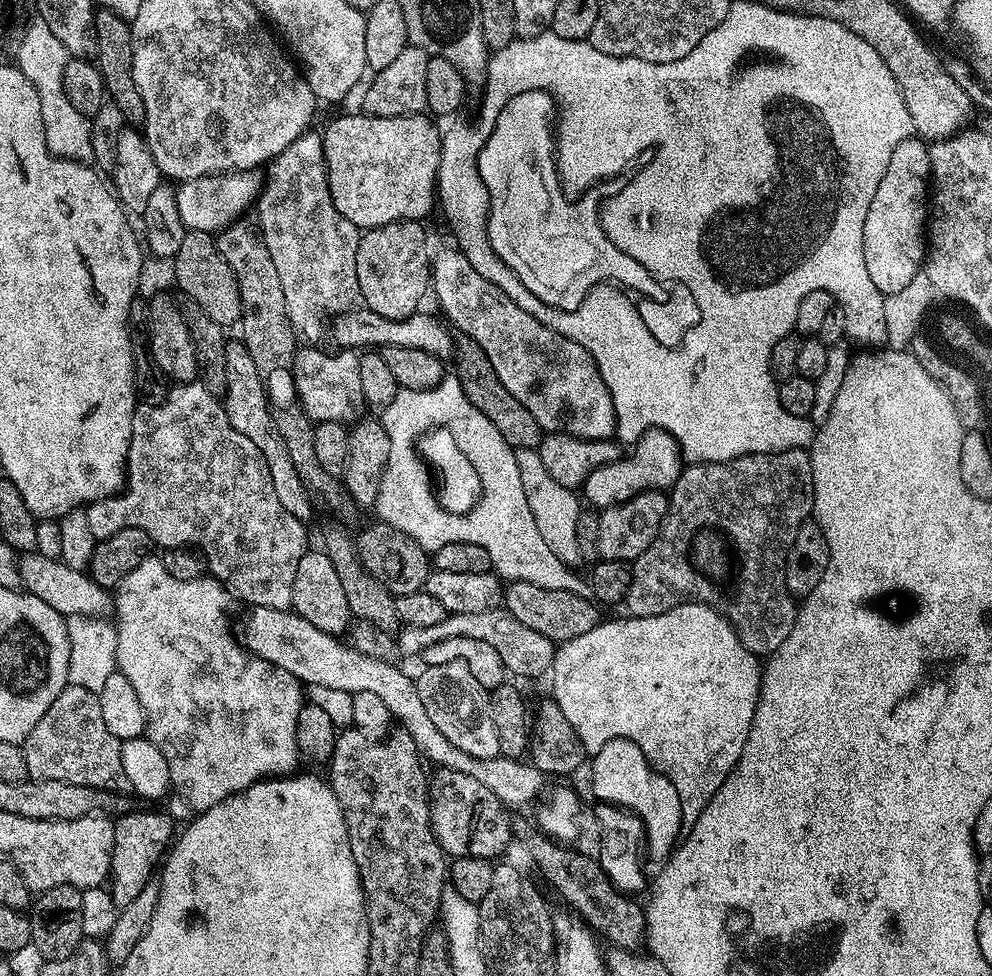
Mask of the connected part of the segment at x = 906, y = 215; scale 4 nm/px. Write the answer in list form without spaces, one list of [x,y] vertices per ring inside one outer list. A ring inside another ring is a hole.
[[[911,136],[895,147],[890,164],[870,202],[863,226],[863,257],[866,270],[884,296],[893,296],[919,275],[926,254],[926,227],[930,198],[929,147]]]

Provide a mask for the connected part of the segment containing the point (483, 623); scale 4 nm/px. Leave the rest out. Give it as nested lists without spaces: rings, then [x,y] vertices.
[[[501,606],[482,610],[479,614],[458,614],[450,612],[444,615],[442,622],[434,622],[434,626],[425,628],[403,629],[400,636],[400,648],[406,655],[423,654],[427,648],[434,646],[434,642],[442,642],[442,638],[478,638],[478,642],[487,642],[502,658],[505,673],[516,676],[540,676],[549,671],[552,660],[558,655],[557,645],[538,630],[530,630],[530,626],[522,626],[514,614],[510,614]]]

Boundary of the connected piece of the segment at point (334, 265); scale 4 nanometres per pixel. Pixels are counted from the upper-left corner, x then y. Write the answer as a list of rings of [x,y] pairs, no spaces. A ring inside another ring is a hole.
[[[306,131],[290,142],[290,146],[286,146],[286,150],[282,150],[282,154],[278,154],[267,165],[266,171],[268,176],[266,172],[266,179],[254,205],[254,212],[260,215],[258,231],[266,250],[270,250],[270,258],[274,258],[278,279],[282,281],[282,294],[286,297],[286,314],[297,337],[320,340],[327,328],[329,331],[329,321],[341,312],[357,307],[361,299],[355,259],[362,232],[342,218],[342,214],[338,214],[330,198],[328,171],[324,165],[324,137],[319,131]]]

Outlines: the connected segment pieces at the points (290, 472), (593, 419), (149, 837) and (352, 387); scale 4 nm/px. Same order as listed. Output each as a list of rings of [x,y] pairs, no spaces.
[[[229,339],[226,343],[226,390],[222,403],[230,426],[234,426],[238,434],[246,434],[246,438],[250,438],[254,446],[258,446],[270,470],[270,480],[274,482],[278,502],[282,502],[282,506],[294,518],[311,521],[313,501],[310,499],[308,487],[304,485],[302,478],[298,478],[298,470],[294,470],[294,462],[286,450],[286,442],[282,442],[282,434],[278,434],[278,426],[274,426],[274,418],[268,409],[268,395],[264,392],[264,377],[258,366],[254,366],[250,350],[246,350],[246,346],[239,339]]]
[[[459,247],[444,248],[431,257],[431,295],[436,295],[440,303],[439,311],[443,319],[453,329],[459,330],[467,339],[473,340],[490,358],[490,366],[494,366],[494,374],[502,381],[502,386],[534,414],[534,422],[543,428],[545,433],[564,432],[567,436],[577,436],[583,440],[607,440],[616,435],[616,415],[614,402],[606,382],[602,382],[602,374],[594,362],[592,355],[582,345],[566,338],[563,333],[556,332],[550,326],[538,322],[522,306],[518,306],[505,292],[498,291],[493,284],[474,266],[470,266],[467,255]]]
[[[133,810],[115,817],[110,891],[117,909],[125,908],[129,902],[134,902],[142,886],[153,883],[154,873],[165,859],[173,840],[172,820],[164,812]]]
[[[300,346],[296,349],[296,357],[292,360],[294,386],[300,399],[302,410],[316,424],[322,422],[338,422],[351,426],[361,419],[360,408],[365,407],[362,394],[362,378],[358,366],[360,356],[352,350],[337,351],[337,356],[323,356],[320,352],[311,352],[310,349]]]

